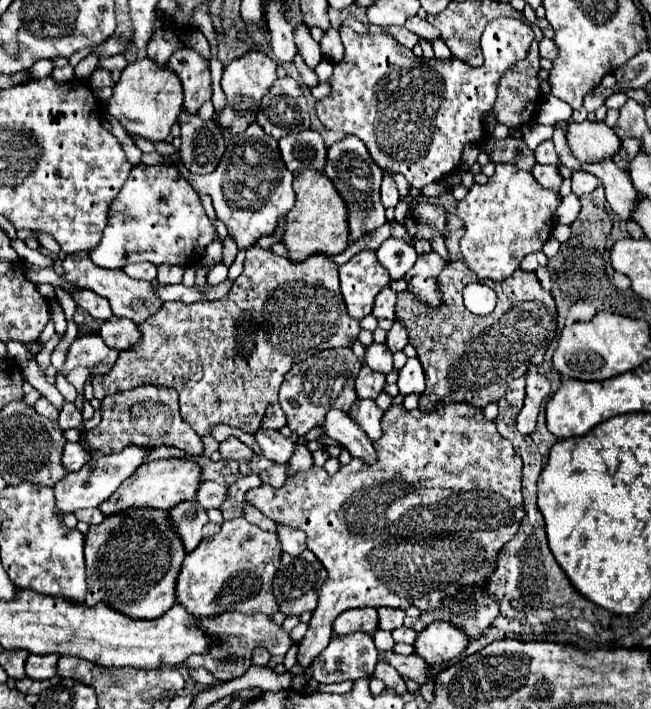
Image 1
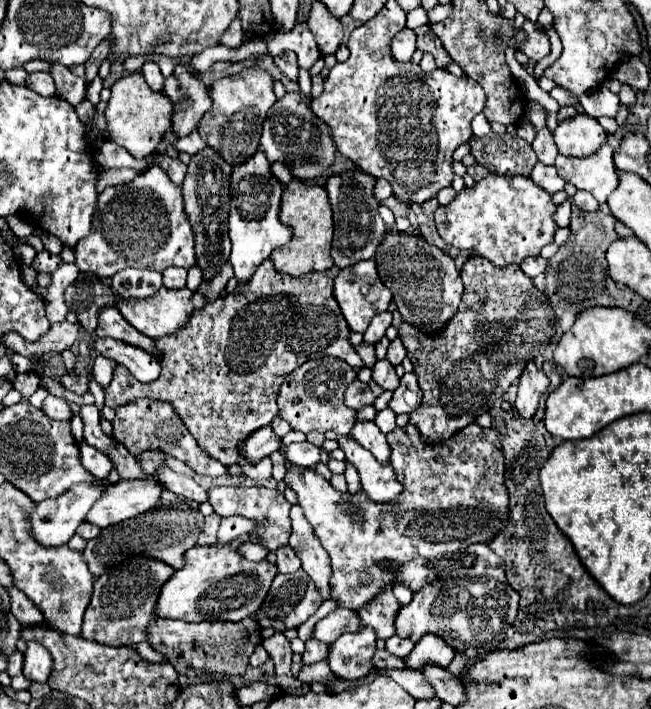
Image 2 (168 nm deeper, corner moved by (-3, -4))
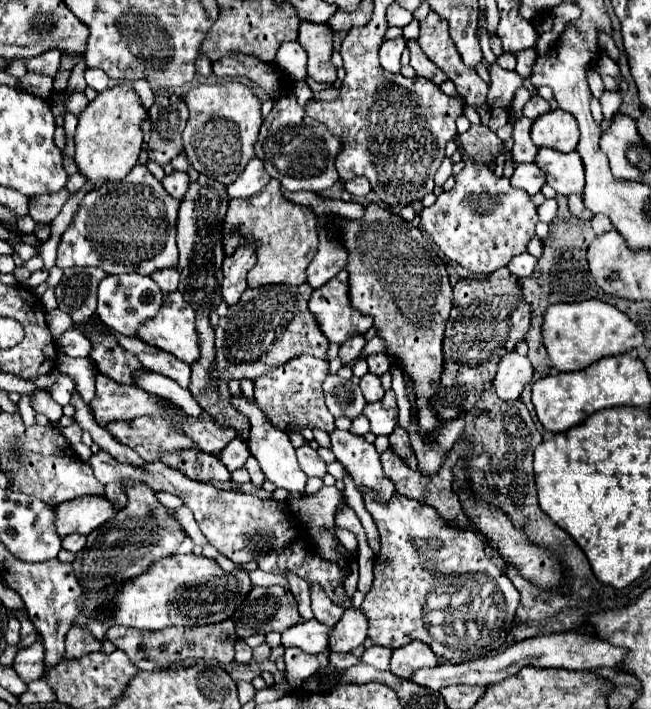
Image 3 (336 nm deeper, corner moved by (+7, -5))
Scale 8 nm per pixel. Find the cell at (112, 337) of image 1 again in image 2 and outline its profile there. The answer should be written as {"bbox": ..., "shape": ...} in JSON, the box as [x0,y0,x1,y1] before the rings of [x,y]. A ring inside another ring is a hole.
{"bbox":[92,338,160,384],"shape":[[[94,338],[92,348],[96,354],[102,354],[122,366],[126,366],[132,376],[144,384],[158,380],[160,376],[160,362],[154,360],[150,354],[142,352],[140,348],[126,346],[114,338]]]}

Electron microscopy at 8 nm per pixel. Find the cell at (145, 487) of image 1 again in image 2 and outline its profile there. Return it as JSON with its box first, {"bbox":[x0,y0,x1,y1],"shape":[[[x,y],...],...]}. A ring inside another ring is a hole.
{"bbox":[84,480,162,528],"shape":[[[120,480],[102,492],[84,516],[84,522],[106,528],[134,518],[158,504],[160,490],[162,486],[154,484],[154,480]]]}

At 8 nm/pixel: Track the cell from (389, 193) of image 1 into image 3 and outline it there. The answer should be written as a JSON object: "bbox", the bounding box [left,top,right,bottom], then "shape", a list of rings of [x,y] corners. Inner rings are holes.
{"bbox":[346,177,372,197],"shape":[[[354,177],[354,179],[346,181],[346,189],[356,197],[364,197],[364,195],[368,195],[372,191],[370,181],[366,177]]]}

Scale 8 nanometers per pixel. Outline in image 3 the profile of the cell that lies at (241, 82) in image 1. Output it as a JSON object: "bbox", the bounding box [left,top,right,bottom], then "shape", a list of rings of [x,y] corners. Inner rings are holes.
{"bbox":[184,81,262,185],"shape":[[[216,81],[194,87],[184,97],[190,117],[184,129],[184,151],[198,173],[218,179],[224,185],[236,181],[244,165],[254,157],[254,143],[262,125],[260,99],[252,87],[238,81]]]}

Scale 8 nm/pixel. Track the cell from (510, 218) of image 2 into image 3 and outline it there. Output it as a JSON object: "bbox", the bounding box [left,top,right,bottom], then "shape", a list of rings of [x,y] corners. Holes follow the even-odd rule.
{"bbox":[422,159,538,273],"shape":[[[470,159],[456,175],[454,189],[442,193],[432,207],[422,209],[422,229],[440,247],[440,251],[470,269],[472,273],[492,273],[506,267],[512,257],[526,251],[528,241],[536,235],[538,207],[522,189],[512,189],[506,177],[494,175],[484,165],[474,165]]]}

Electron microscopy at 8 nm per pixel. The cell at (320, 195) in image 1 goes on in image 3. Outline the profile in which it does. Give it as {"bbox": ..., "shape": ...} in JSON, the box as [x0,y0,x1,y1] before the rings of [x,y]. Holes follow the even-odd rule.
{"bbox":[224,179,318,287],"shape":[[[272,179],[258,195],[250,199],[232,199],[226,219],[224,219],[224,251],[230,253],[234,245],[240,245],[240,239],[256,239],[260,247],[256,251],[258,263],[248,273],[248,287],[284,283],[284,285],[302,285],[306,283],[306,267],[316,255],[318,249],[318,217],[312,207],[288,201],[282,195],[280,181]]]}

